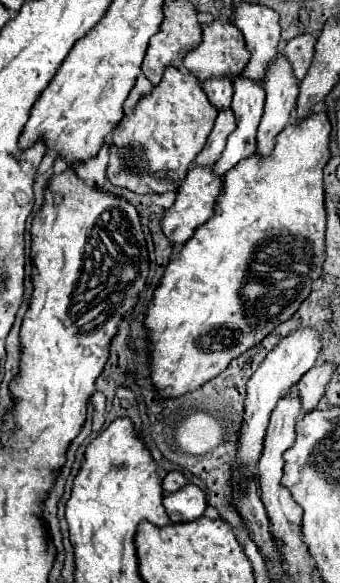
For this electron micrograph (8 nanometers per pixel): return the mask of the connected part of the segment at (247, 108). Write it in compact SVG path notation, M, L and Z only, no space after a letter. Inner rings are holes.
M236 76L234 80L234 98L230 110L236 118L236 130L228 136L224 154L212 166L212 174L224 176L240 160L254 156L256 152L256 128L264 110L264 88L256 82L244 82Z

